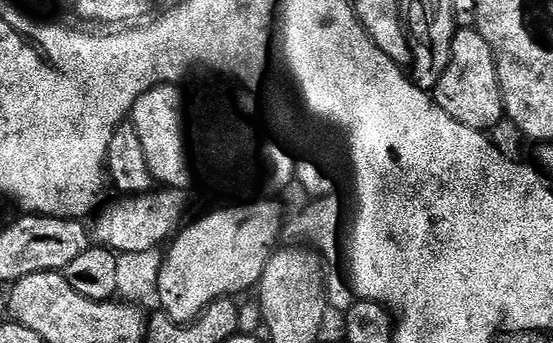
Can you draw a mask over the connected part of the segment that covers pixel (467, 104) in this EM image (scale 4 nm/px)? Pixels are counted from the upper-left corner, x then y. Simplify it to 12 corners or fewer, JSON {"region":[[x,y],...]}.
{"region":[[475,27],[452,37],[434,99],[462,126],[505,119],[494,54]]}

